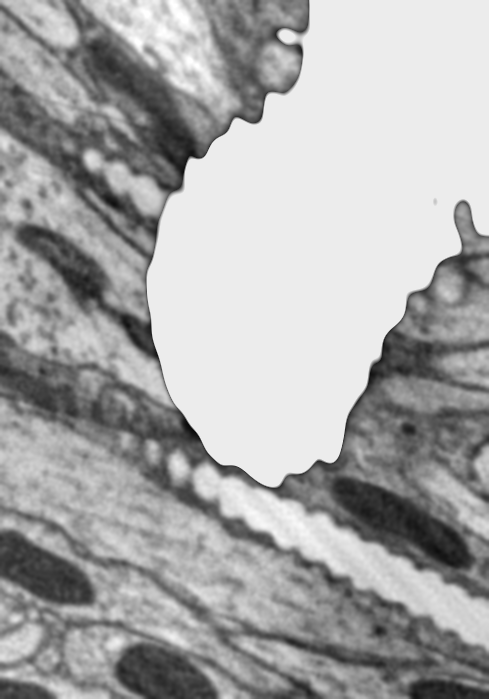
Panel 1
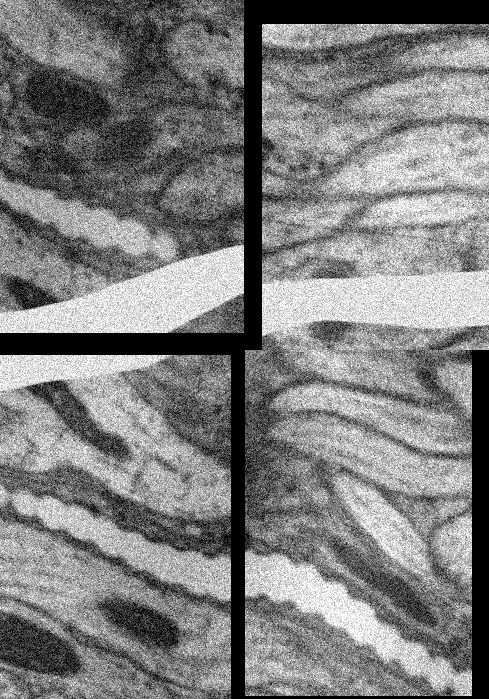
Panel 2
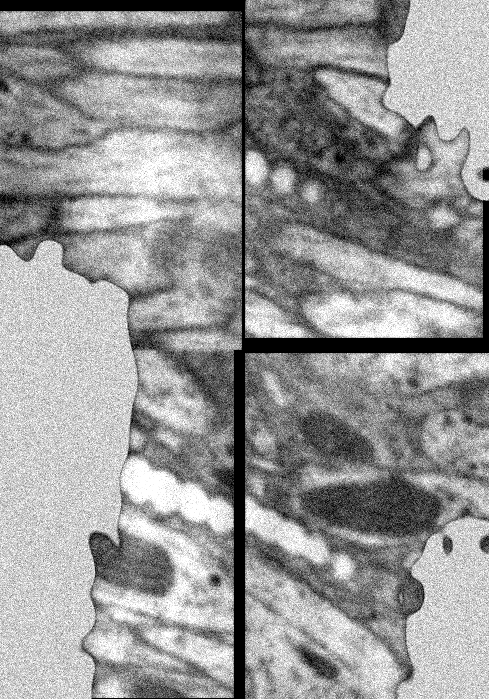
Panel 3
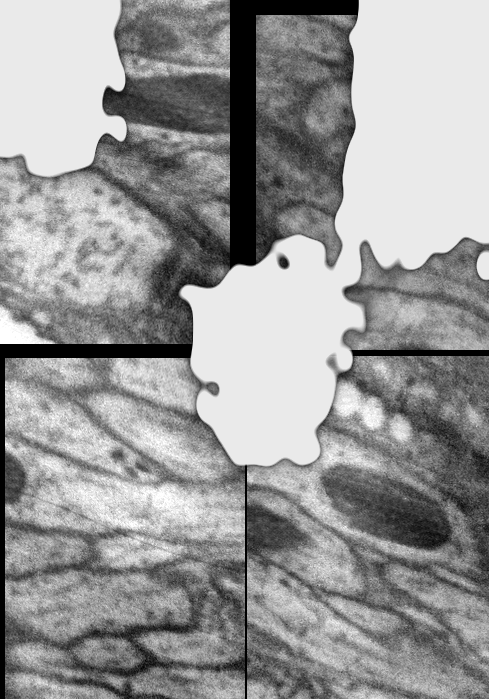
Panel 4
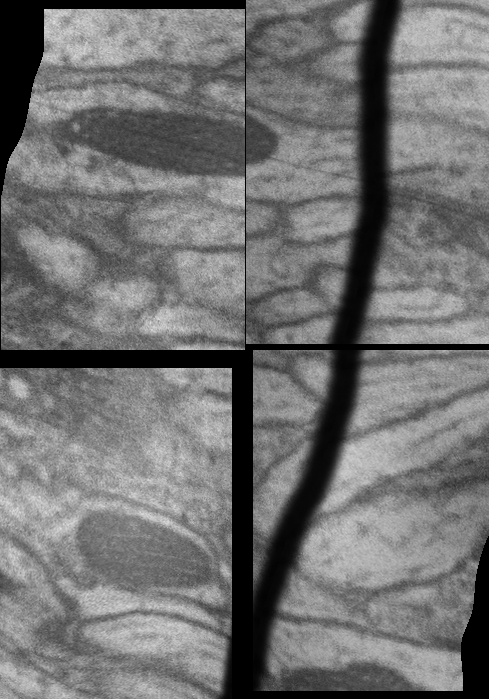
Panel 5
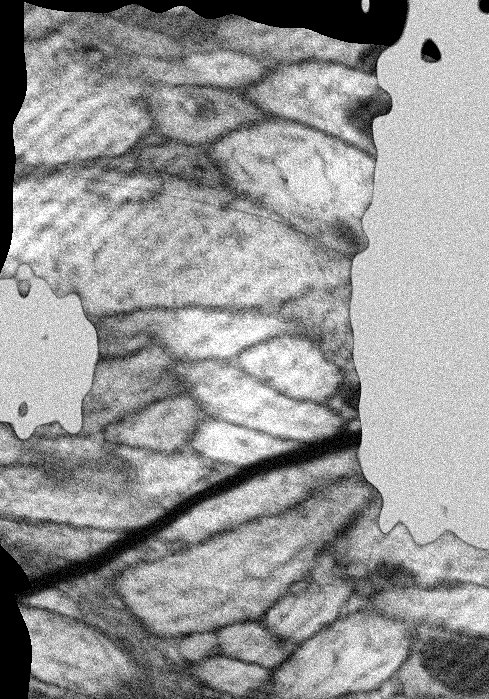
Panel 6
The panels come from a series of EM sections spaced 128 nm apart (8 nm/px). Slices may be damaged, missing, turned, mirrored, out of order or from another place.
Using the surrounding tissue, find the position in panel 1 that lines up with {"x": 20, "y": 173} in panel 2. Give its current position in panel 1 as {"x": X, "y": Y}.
{"x": 73, "y": 126}

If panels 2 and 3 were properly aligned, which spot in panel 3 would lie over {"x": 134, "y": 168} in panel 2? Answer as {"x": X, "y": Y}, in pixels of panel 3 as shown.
{"x": 402, "y": 529}

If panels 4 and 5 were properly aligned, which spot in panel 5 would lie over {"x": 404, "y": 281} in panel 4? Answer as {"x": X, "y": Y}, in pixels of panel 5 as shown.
{"x": 351, "y": 623}

